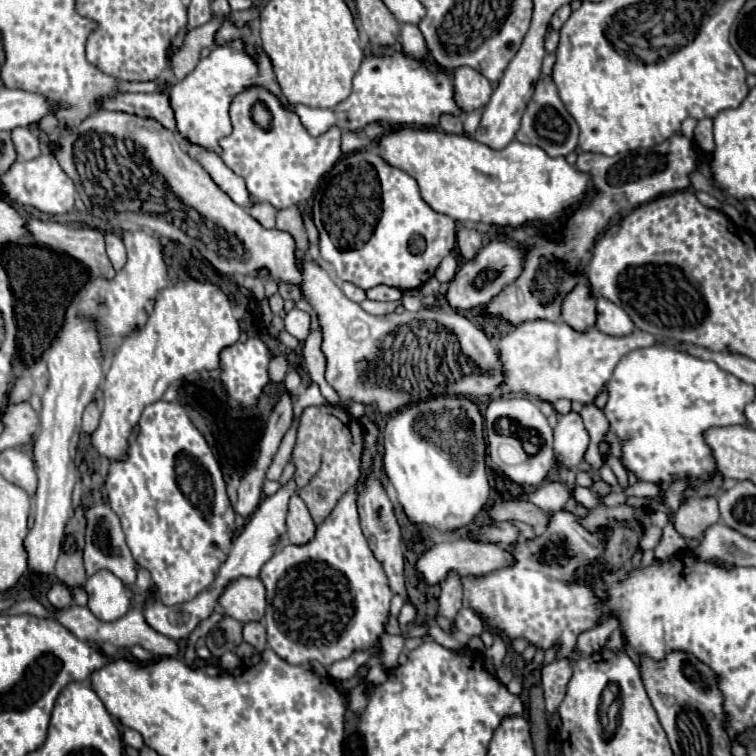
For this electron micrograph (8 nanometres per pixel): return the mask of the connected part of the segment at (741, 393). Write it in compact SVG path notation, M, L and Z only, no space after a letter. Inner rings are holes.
M657 343L655 347L633 349L631 353L627 353L617 363L605 387L609 399L603 413L621 441L623 467L631 471L637 481L649 481L659 485L661 493L665 493L671 483L681 479L687 479L689 487L693 489L705 483L715 471L715 457L711 455L711 447L707 447L705 443L705 431L711 427L747 425L745 407L747 403L751 403L751 399L755 399L755 387L723 371L713 361L687 355L685 351L675 351L675 347L663 343Z

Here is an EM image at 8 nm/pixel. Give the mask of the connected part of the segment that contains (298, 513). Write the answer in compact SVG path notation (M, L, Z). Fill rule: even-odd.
M295 493L289 499L289 513L287 513L287 539L293 545L303 545L315 535L315 523L303 503L303 499Z

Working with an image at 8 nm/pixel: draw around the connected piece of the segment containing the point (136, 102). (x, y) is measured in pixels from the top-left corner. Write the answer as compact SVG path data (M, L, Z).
M119 93L115 97L107 97L101 101L103 109L113 109L113 111L125 111L133 113L139 117L153 117L157 119L163 127L175 131L175 117L173 109L169 105L169 95L167 93Z

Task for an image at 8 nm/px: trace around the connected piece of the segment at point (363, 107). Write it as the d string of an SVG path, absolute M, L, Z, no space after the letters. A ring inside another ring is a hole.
M403 53L391 57L365 57L353 77L353 93L339 105L329 109L295 105L293 109L311 135L321 135L333 125L347 131L359 131L373 121L383 121L389 127L437 127L441 113L461 115L461 109L453 101L453 83L449 73L439 69L433 61L421 65L417 59Z

